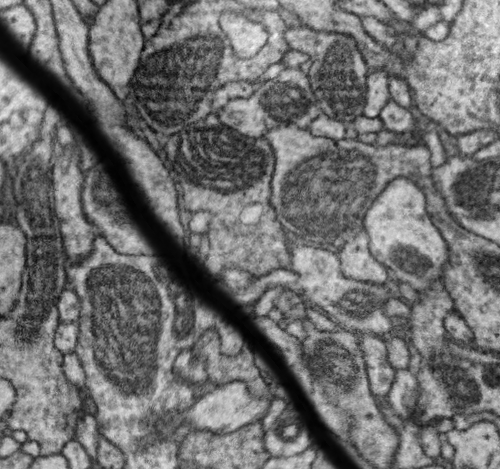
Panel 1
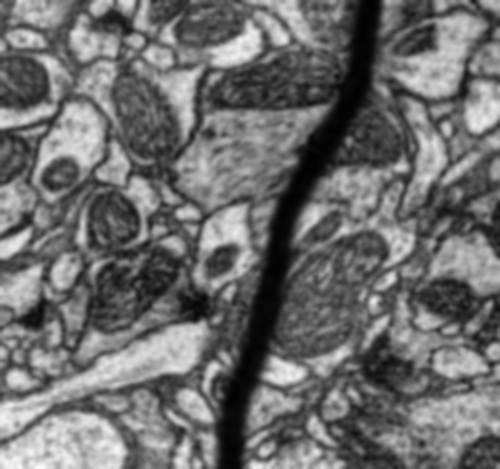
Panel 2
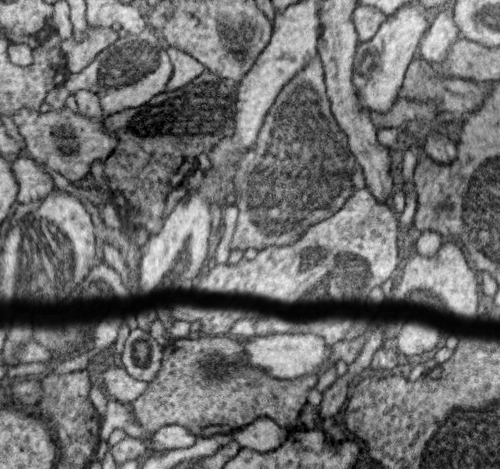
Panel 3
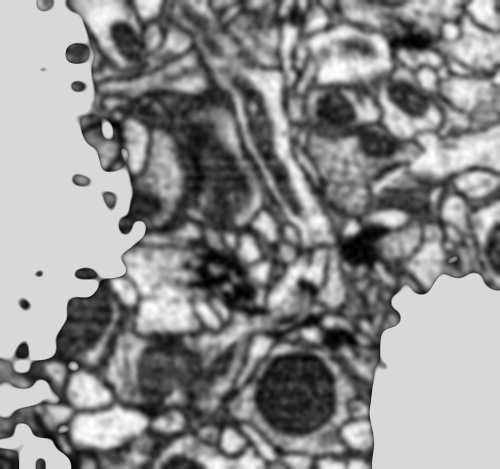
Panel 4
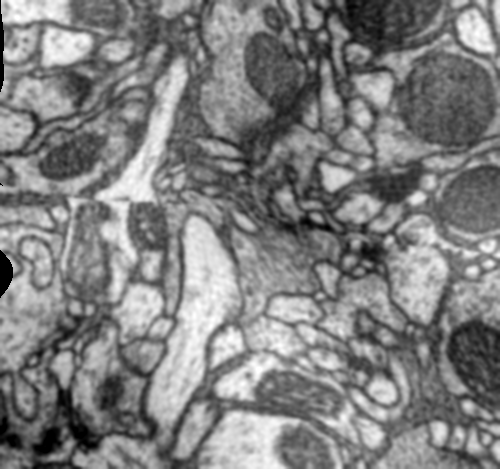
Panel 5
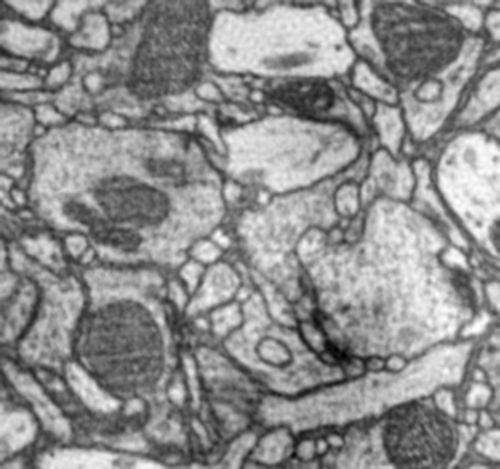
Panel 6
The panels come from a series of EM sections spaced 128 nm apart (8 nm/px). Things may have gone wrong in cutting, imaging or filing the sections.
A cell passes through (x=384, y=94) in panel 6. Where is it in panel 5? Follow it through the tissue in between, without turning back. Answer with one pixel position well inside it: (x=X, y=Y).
(x=139, y=309)

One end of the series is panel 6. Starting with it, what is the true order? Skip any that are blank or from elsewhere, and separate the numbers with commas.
6, 5, 4, 3, 2, 1

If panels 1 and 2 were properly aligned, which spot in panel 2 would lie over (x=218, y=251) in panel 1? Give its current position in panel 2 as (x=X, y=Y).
(x=284, y=154)

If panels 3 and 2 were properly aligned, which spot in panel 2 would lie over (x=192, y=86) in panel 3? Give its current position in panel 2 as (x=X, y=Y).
(x=280, y=59)

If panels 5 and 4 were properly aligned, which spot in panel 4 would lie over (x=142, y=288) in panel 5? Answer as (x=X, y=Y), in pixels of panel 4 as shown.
(x=399, y=120)

